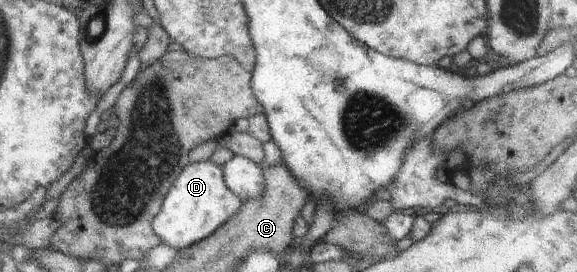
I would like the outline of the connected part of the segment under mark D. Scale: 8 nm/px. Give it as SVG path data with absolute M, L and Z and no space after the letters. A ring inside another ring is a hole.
M209 160L186 165L166 193L163 202L158 214L152 219L152 230L159 236L161 244L178 251L210 236L238 213L243 205L242 198L234 194L225 183L222 167Z

